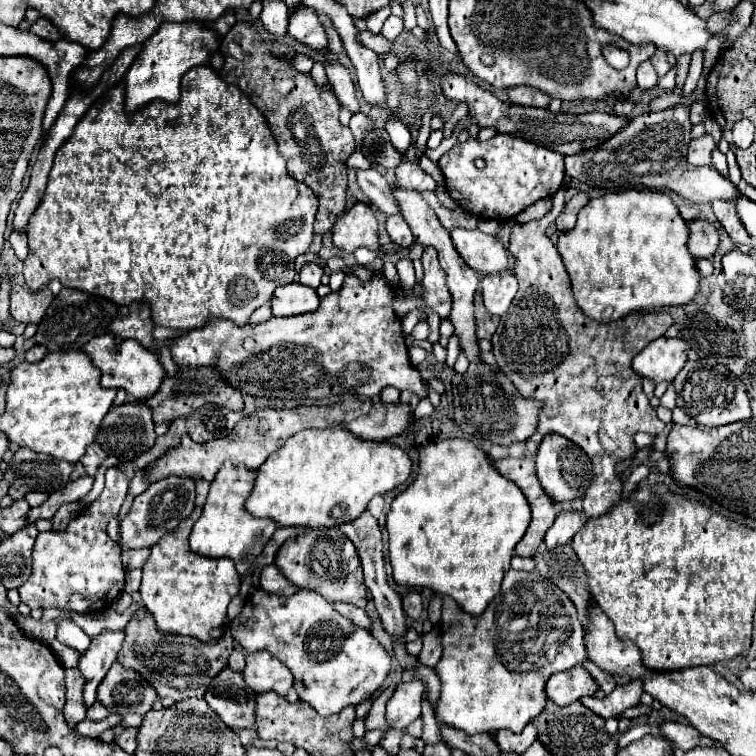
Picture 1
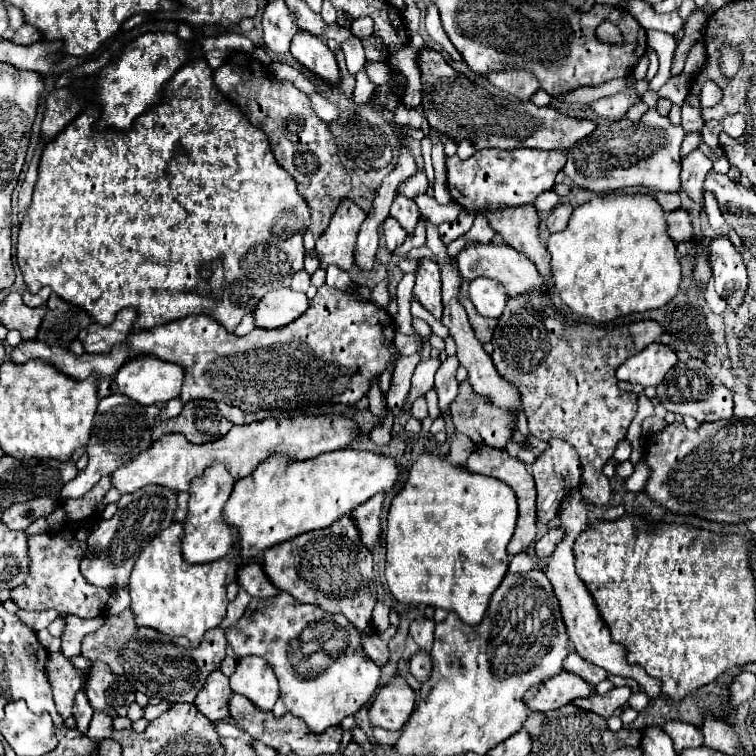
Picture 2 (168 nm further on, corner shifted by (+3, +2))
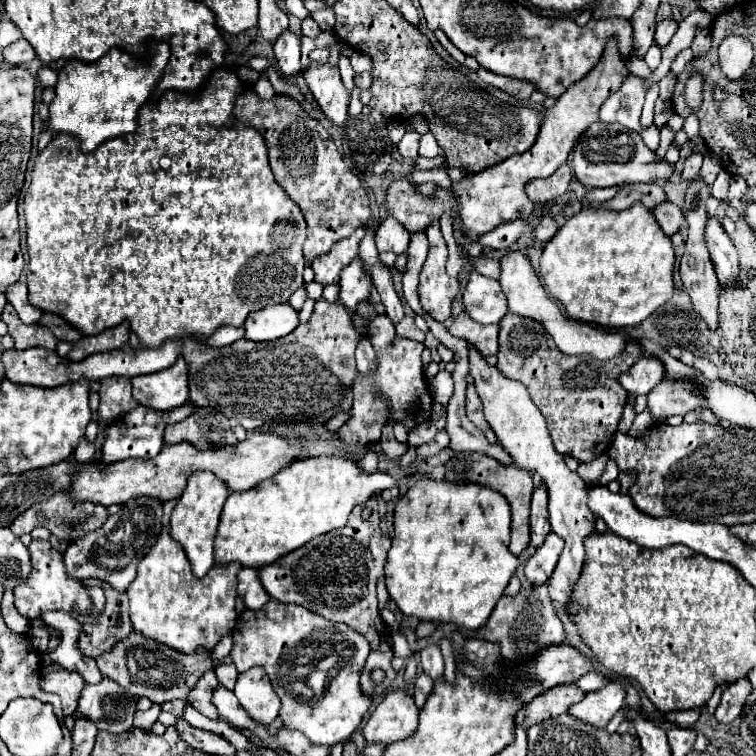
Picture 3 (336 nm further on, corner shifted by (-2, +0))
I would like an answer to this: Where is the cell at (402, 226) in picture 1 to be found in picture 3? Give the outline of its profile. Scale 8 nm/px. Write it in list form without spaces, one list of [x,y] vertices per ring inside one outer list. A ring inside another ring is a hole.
[[[394,217],[384,219],[376,231],[376,247],[380,251],[394,251],[396,255],[402,255],[408,249],[408,241],[410,233]]]

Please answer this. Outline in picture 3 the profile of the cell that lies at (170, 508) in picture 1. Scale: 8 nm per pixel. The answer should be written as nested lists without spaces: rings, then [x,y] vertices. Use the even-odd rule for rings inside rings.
[[[136,497],[126,501],[116,515],[110,515],[104,521],[102,527],[68,545],[68,549],[64,551],[66,569],[70,569],[70,575],[78,577],[80,581],[88,577],[98,579],[108,583],[114,591],[124,593],[136,577],[140,559],[156,543],[158,533],[162,531],[162,515],[162,501],[156,497]]]

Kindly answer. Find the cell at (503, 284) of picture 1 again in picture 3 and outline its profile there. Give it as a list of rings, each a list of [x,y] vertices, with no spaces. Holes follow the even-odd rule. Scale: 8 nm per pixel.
[[[472,271],[468,277],[468,285],[464,289],[464,307],[478,323],[500,323],[500,319],[508,313],[506,295],[502,293],[500,283],[476,271]]]

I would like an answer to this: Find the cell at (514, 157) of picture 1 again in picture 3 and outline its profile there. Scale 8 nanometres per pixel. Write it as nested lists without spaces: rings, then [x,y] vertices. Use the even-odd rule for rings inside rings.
[[[564,163],[550,177],[528,181],[526,183],[526,193],[536,205],[546,205],[548,201],[558,199],[560,195],[564,195],[570,179],[572,179],[572,169],[570,169],[568,163]]]

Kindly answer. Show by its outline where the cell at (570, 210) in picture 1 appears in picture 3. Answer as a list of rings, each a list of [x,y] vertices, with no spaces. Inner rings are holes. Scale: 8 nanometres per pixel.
[[[544,215],[542,217],[542,221],[540,221],[540,225],[536,227],[536,237],[540,239],[540,241],[550,241],[556,233],[558,233],[558,223],[556,223],[556,219],[552,219],[550,215]]]

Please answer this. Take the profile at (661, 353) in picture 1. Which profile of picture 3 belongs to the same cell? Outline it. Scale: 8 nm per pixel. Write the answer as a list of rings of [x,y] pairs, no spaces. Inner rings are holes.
[[[642,355],[626,373],[622,373],[618,381],[628,393],[640,395],[650,393],[650,389],[654,389],[662,379],[664,379],[662,361],[652,355]]]

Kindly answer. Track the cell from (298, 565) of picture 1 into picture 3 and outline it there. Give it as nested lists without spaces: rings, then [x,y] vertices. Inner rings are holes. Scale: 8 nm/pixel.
[[[370,499],[366,505],[352,509],[346,527],[314,537],[314,541],[308,541],[302,549],[296,549],[294,553],[274,561],[274,565],[260,569],[262,585],[270,597],[282,603],[298,603],[314,613],[320,613],[328,621],[346,623],[370,641],[370,655],[362,669],[362,689],[366,689],[370,697],[382,695],[396,677],[396,671],[392,669],[392,633],[378,613],[376,599],[376,583],[384,577],[386,555],[390,549],[390,539],[380,531],[378,523],[378,501]],[[364,507],[372,509],[368,519],[362,517]],[[374,669],[382,669],[386,673],[382,683],[372,681]]]

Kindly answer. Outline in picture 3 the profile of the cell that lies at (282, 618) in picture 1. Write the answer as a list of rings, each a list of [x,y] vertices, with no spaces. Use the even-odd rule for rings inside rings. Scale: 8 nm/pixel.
[[[270,599],[262,609],[258,609],[258,611],[250,611],[250,609],[246,609],[240,617],[238,617],[238,623],[236,623],[236,627],[234,627],[234,645],[232,645],[232,651],[230,651],[230,657],[232,657],[232,663],[236,665],[236,669],[242,673],[242,671],[246,671],[246,669],[250,669],[250,667],[254,667],[254,665],[262,665],[264,669],[266,669],[266,673],[268,673],[268,677],[270,677],[270,681],[272,681],[272,687],[276,689],[276,693],[278,693],[278,697],[282,699],[282,709],[280,709],[280,715],[282,715],[282,721],[284,721],[284,727],[288,727],[288,729],[296,729],[296,731],[300,731],[300,733],[304,733],[312,743],[318,743],[318,745],[334,745],[334,743],[338,743],[338,741],[348,741],[350,739],[350,735],[354,733],[354,729],[360,725],[360,721],[362,721],[362,717],[364,717],[364,713],[370,709],[370,705],[372,705],[372,697],[370,695],[366,695],[362,689],[360,689],[360,675],[362,675],[362,665],[366,663],[366,657],[368,657],[368,653],[370,653],[370,643],[366,641],[366,637],[362,637],[362,635],[358,635],[358,631],[354,631],[354,629],[350,629],[350,627],[346,627],[344,623],[332,623],[332,621],[326,621],[322,615],[318,615],[318,613],[314,613],[314,611],[310,611],[310,609],[304,609],[302,605],[296,605],[296,603],[280,603],[280,601],[276,601],[276,599]],[[330,655],[338,655],[338,657],[342,657],[344,661],[346,661],[346,665],[344,667],[340,667],[338,669],[338,673],[328,681],[328,685],[324,687],[324,691],[320,693],[320,695],[316,695],[316,693],[312,693],[308,687],[304,687],[304,681],[300,681],[300,679],[296,679],[296,675],[294,675],[294,671],[296,671],[296,667],[302,667],[302,665],[314,665],[318,659],[322,659],[322,657],[330,657]]]

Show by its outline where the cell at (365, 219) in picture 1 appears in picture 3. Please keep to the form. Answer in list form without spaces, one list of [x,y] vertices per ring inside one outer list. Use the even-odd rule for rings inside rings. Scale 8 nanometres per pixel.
[[[358,227],[350,237],[344,237],[342,241],[334,243],[332,249],[324,255],[318,255],[312,261],[312,269],[316,273],[314,281],[328,285],[328,283],[336,283],[338,281],[338,273],[358,255],[358,245],[364,239],[366,229]]]

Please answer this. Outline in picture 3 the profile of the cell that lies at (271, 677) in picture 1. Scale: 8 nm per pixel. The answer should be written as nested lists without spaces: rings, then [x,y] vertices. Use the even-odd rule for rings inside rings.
[[[254,667],[240,673],[234,693],[240,705],[248,711],[248,715],[264,725],[270,725],[280,711],[280,697],[276,695],[262,667]]]

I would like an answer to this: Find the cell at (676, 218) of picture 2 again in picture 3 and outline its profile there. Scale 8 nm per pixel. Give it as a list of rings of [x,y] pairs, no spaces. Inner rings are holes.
[[[666,201],[664,205],[658,205],[652,209],[658,225],[662,227],[662,231],[670,237],[674,233],[680,231],[680,227],[684,225],[684,215],[682,215],[682,209],[670,201]]]

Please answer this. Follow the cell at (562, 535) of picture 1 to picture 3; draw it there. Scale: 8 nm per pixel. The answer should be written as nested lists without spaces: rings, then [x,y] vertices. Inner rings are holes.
[[[550,533],[542,543],[542,547],[538,547],[536,553],[526,561],[526,569],[524,569],[526,577],[532,583],[546,583],[556,567],[562,547],[564,547],[564,539],[558,537],[556,533]]]

